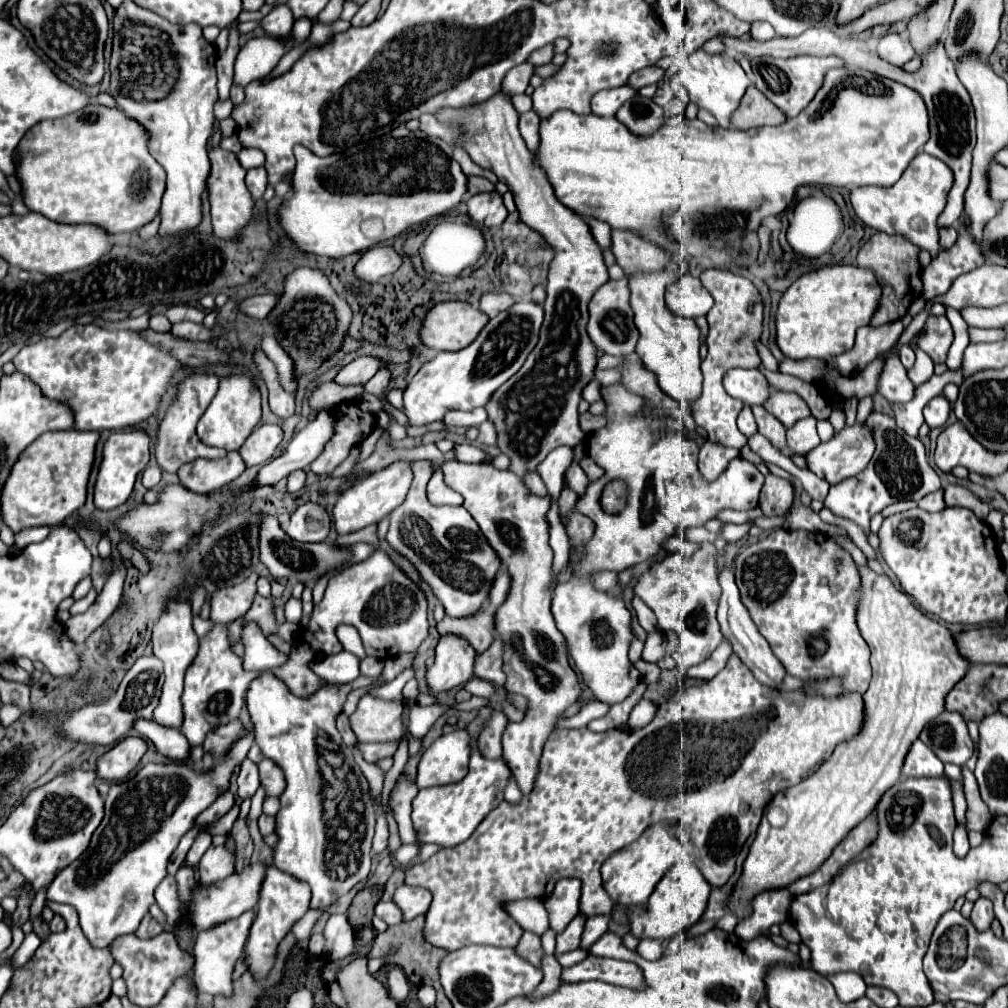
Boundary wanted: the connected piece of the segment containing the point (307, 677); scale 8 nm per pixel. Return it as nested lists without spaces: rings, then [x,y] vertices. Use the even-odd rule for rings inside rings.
[[[305,642],[293,644],[291,648],[291,660],[279,668],[271,670],[275,676],[283,680],[287,687],[293,694],[301,694],[301,696],[309,696],[311,692],[319,690],[327,681],[320,679],[313,671],[307,666],[307,662],[315,656],[313,648]],[[297,650],[297,652],[293,652]]]

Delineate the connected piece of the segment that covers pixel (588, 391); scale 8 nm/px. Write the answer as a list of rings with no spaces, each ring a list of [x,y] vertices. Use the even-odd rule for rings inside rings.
[[[596,379],[591,380],[582,391],[583,400],[587,401],[589,404],[592,404],[596,401],[599,401],[601,396],[601,386]]]

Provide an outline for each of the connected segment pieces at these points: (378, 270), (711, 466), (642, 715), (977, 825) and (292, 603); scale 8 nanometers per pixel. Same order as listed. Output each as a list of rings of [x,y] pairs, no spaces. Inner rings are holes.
[[[373,246],[367,252],[363,252],[361,260],[355,266],[355,274],[361,280],[377,282],[383,276],[391,276],[399,270],[403,258],[397,254],[393,246]]]
[[[705,440],[699,452],[699,472],[705,480],[715,480],[727,468],[727,464],[737,456],[739,456],[737,448],[729,448],[729,446],[721,446],[717,442]]]
[[[641,700],[639,704],[635,704],[635,708],[631,710],[631,718],[629,718],[629,728],[631,730],[639,730],[643,728],[651,718],[653,714],[657,712],[657,706],[649,700]]]
[[[963,766],[961,770],[963,770],[963,790],[965,790],[965,798],[967,798],[965,826],[967,826],[967,830],[985,832],[989,828],[989,822],[993,820],[993,816],[979,794],[979,786],[977,786],[973,772],[967,766]]]
[[[291,598],[291,600],[285,604],[285,618],[287,618],[287,622],[299,624],[301,614],[303,614],[303,610],[301,610],[301,600]]]

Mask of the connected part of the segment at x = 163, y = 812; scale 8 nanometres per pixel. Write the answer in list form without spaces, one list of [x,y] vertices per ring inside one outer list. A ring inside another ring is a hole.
[[[247,732],[245,738],[241,738],[239,742],[235,742],[235,746],[231,746],[231,752],[225,756],[225,760],[215,764],[207,774],[197,774],[185,764],[165,764],[165,766],[147,764],[127,782],[119,782],[111,786],[105,800],[105,818],[99,824],[99,828],[93,832],[89,848],[73,864],[61,870],[47,890],[47,900],[69,904],[79,912],[83,934],[87,936],[93,948],[105,948],[117,936],[131,934],[137,930],[143,916],[149,914],[149,906],[155,904],[155,896],[153,896],[155,888],[167,876],[167,866],[171,854],[179,846],[179,840],[183,838],[185,832],[193,828],[197,816],[215,802],[217,794],[229,788],[231,772],[245,758],[251,744],[253,744],[253,734]]]

